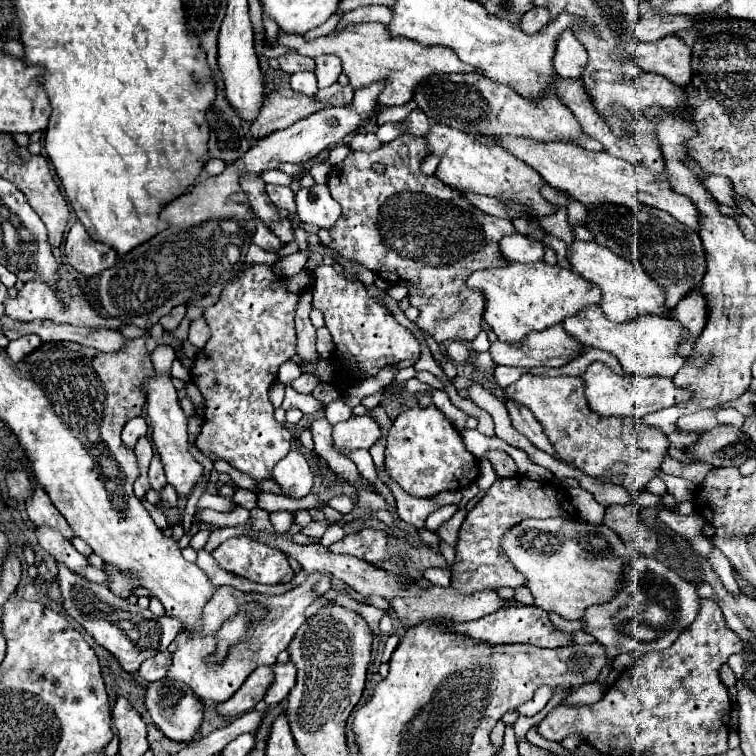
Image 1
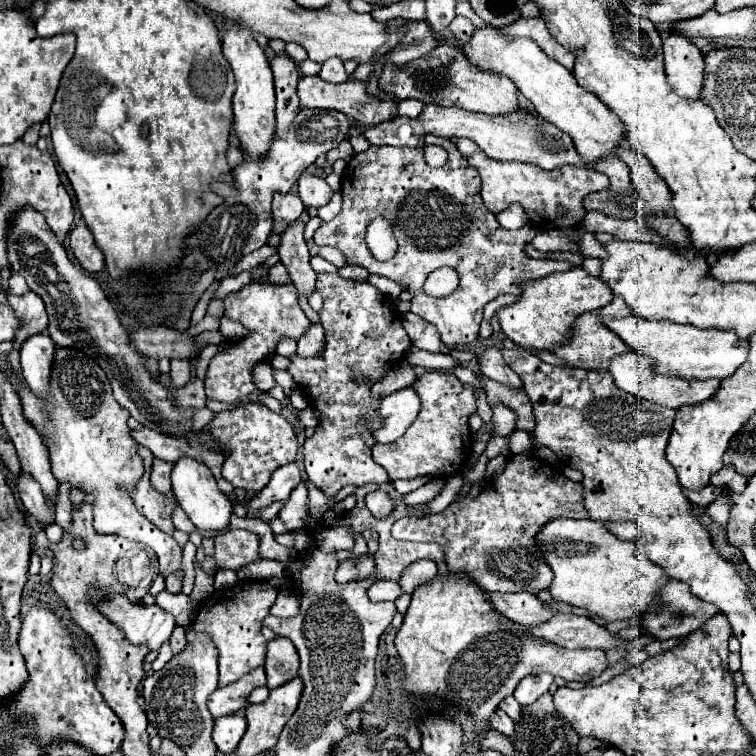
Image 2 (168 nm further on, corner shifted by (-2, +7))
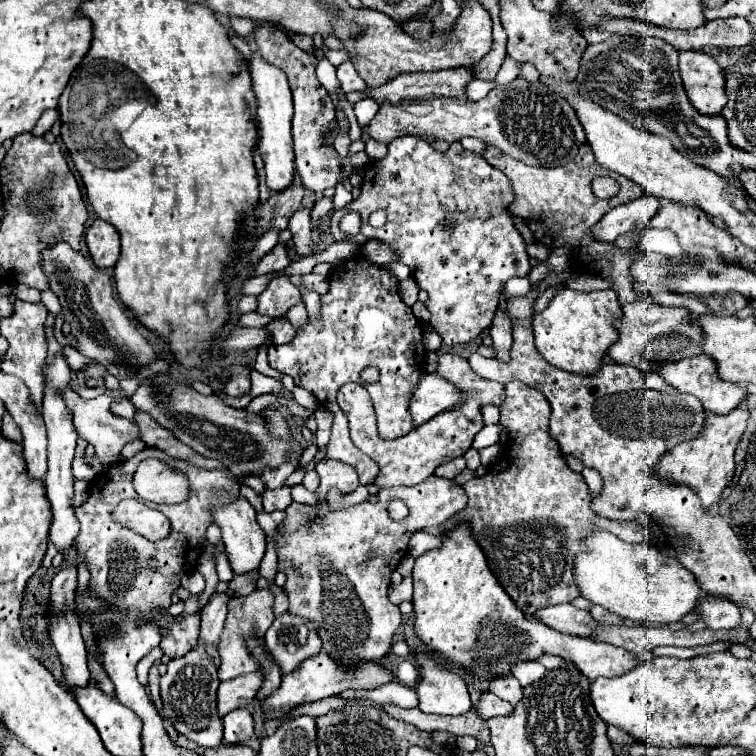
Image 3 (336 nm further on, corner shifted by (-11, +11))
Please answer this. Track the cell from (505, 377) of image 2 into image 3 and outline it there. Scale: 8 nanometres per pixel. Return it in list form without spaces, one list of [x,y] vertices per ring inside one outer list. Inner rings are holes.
[[[496,313],[494,321],[492,321],[492,329],[490,329],[492,341],[494,341],[494,351],[496,351],[496,359],[508,363],[510,357],[510,345],[512,345],[512,325],[510,319],[504,313]]]

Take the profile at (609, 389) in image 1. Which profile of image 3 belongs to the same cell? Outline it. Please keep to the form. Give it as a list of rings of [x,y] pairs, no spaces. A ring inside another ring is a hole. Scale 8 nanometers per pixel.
[[[694,355],[694,357],[684,357],[684,359],[678,359],[678,361],[670,361],[670,363],[664,363],[660,369],[656,371],[648,371],[644,373],[644,377],[648,375],[660,375],[670,387],[678,389],[680,393],[690,393],[694,397],[700,399],[700,403],[704,405],[704,409],[708,413],[716,413],[716,415],[726,415],[730,413],[732,409],[738,407],[738,403],[742,403],[746,399],[746,389],[736,385],[736,383],[726,383],[722,379],[716,377],[716,367],[714,367],[714,361],[710,357],[704,357],[704,355]]]

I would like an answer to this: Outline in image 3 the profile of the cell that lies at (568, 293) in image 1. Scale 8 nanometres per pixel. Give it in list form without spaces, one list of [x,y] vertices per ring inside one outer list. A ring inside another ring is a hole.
[[[570,287],[556,289],[548,307],[532,317],[534,345],[542,357],[558,369],[582,375],[598,371],[602,365],[602,355],[618,339],[612,319],[620,317],[620,313],[618,297],[612,289],[590,293],[574,291]]]

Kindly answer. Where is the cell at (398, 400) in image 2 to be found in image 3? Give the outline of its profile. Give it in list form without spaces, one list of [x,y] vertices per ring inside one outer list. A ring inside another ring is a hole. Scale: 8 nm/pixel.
[[[426,373],[418,381],[412,393],[412,401],[410,401],[414,427],[426,423],[436,413],[456,407],[460,401],[462,401],[462,395],[456,391],[454,385],[450,385],[446,379],[442,379],[436,373]]]

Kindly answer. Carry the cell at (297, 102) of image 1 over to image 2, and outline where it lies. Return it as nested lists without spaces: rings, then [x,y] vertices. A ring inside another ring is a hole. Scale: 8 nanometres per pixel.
[[[317,75],[301,77],[299,99],[301,99],[301,107],[317,107],[317,109],[329,109],[329,111],[335,109],[363,125],[379,125],[397,115],[397,101],[395,99],[377,99],[377,97],[369,95],[367,81],[347,81],[341,85],[333,85],[333,83],[325,83]]]

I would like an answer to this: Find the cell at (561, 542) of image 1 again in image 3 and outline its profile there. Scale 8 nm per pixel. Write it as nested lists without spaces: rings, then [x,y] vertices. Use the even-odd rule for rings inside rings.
[[[592,529],[580,543],[586,547],[574,561],[574,581],[580,595],[622,619],[634,623],[644,621],[648,625],[676,623],[696,607],[700,597],[708,595],[696,585],[694,575],[686,567],[674,557],[662,555],[652,545],[626,543],[604,529]]]

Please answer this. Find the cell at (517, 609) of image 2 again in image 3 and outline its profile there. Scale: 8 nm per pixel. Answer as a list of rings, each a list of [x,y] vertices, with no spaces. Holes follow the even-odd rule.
[[[570,603],[544,605],[534,613],[534,617],[560,633],[570,633],[578,637],[588,637],[596,629],[596,621],[586,611],[576,609]]]

